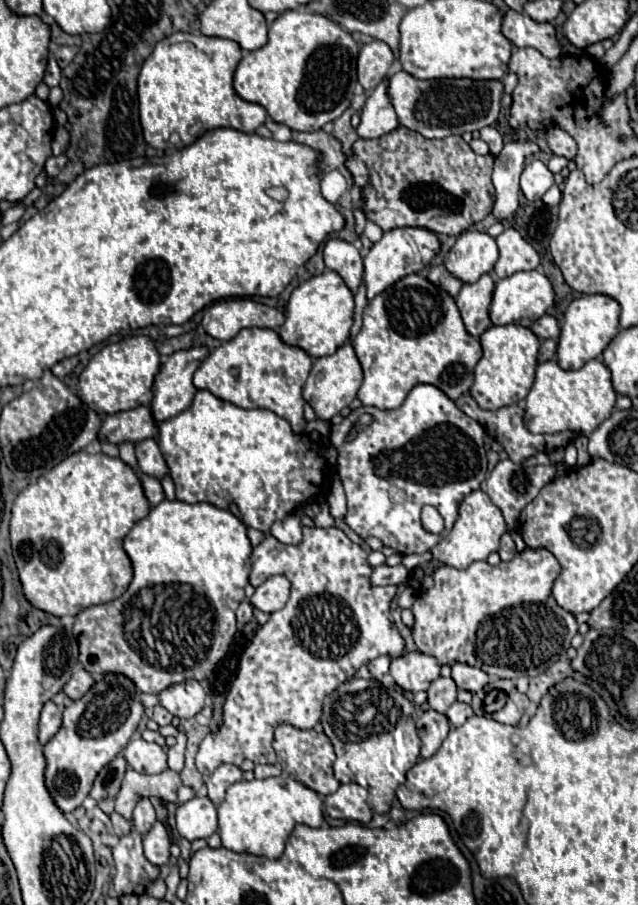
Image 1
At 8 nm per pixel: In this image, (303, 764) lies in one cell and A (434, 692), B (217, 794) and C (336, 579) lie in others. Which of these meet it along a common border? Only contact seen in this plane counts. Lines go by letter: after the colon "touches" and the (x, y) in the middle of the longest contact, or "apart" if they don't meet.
A: apart
B: apart
C: touches (291, 726)

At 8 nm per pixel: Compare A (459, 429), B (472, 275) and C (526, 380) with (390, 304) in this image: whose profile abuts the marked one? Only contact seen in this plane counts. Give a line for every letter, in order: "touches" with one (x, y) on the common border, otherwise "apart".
A: touches (407, 395)
B: apart
C: touches (476, 364)

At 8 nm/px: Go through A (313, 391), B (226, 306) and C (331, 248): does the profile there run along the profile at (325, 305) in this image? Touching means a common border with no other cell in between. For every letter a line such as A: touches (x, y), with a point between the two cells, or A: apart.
A: touches (331, 353)
B: touches (284, 320)
C: touches (341, 278)

